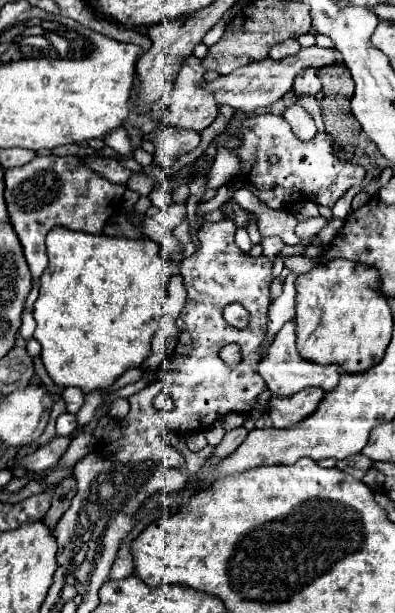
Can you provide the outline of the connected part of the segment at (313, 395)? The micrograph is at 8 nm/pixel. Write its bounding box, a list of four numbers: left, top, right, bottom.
[269,386,325,428]

